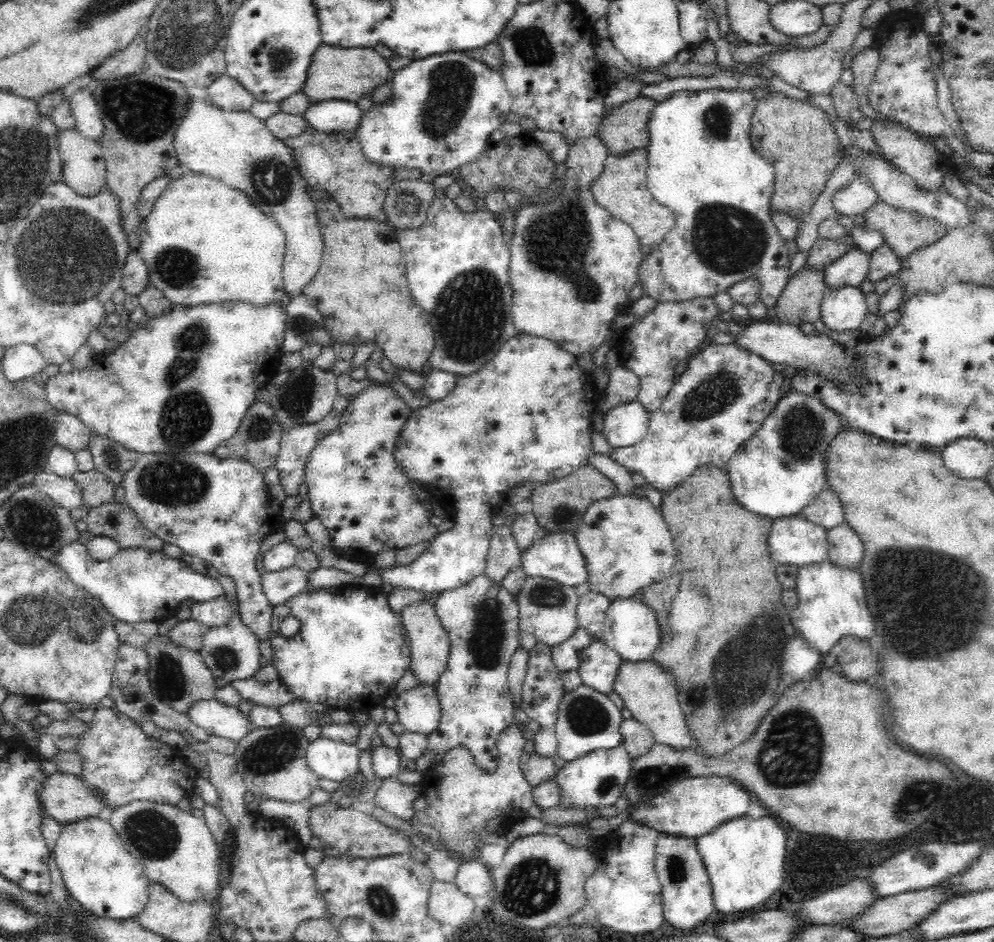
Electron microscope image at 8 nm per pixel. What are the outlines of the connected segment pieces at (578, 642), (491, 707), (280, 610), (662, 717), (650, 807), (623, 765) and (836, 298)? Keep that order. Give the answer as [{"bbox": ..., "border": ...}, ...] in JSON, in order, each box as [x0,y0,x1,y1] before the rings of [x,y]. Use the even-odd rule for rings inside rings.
[{"bbox":[551,627,594,674],"border":[[[576,627],[576,630],[562,644],[551,648],[552,659],[556,668],[562,674],[578,670],[582,652],[594,639],[588,634],[584,627]]]},{"bbox":[427,573,519,773],"border":[[[482,573],[463,585],[453,589],[444,589],[435,595],[436,614],[444,630],[448,633],[451,646],[446,672],[440,676],[435,686],[436,695],[441,709],[441,722],[434,732],[427,735],[427,749],[435,754],[444,754],[448,749],[457,745],[464,745],[470,751],[476,766],[487,773],[493,773],[499,763],[497,738],[510,725],[518,722],[514,720],[515,705],[507,682],[507,673],[513,654],[518,650],[519,641],[519,606],[516,597],[512,596],[491,576]]]},{"bbox":[269,584,411,714],"border":[[[346,584],[334,591],[310,588],[273,607],[269,632],[274,653],[271,662],[288,692],[302,702],[318,703],[350,713],[358,711],[368,714],[382,702],[411,665],[408,635],[399,614],[394,613],[388,605],[388,595],[384,587]],[[286,616],[295,616],[300,621],[300,629],[292,637],[285,637],[279,631],[279,624]]]},{"bbox":[612,659,696,751],"border":[[[649,659],[640,663],[624,661],[619,667],[612,690],[618,693],[633,719],[648,727],[656,743],[672,747],[673,750],[694,751],[696,741],[688,733],[687,720],[680,707],[676,688],[675,676],[671,676],[671,672]]]},{"bbox":[630,777,750,838],"border":[[[692,777],[676,781],[670,788],[656,792],[651,799],[630,810],[630,820],[642,822],[660,833],[670,836],[700,838],[724,821],[734,817],[748,816],[750,792],[726,777]]]},{"bbox":[554,745,632,809],"border":[[[623,745],[610,750],[592,751],[558,769],[554,780],[560,786],[560,803],[564,807],[597,809],[614,804],[623,794],[631,776],[632,758]]]},{"bbox":[820,285,868,332],"border":[[[850,285],[828,292],[820,306],[822,322],[838,332],[860,328],[868,311],[864,293]]]}]

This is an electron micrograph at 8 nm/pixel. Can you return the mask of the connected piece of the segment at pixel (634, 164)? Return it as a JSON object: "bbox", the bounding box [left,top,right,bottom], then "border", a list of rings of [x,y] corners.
{"bbox":[591,148,674,247],"border":[[[647,148],[633,149],[620,156],[609,154],[604,170],[591,187],[591,192],[597,204],[631,226],[641,245],[652,247],[662,244],[668,232],[674,228],[674,213],[654,200],[654,196],[648,191]]]}

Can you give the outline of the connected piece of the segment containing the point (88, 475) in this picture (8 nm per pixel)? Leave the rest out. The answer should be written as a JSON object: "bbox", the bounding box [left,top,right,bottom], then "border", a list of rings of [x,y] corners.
{"bbox":[72,470,117,511],"border":[[[77,470],[72,477],[80,485],[80,489],[82,489],[84,511],[114,501],[113,489],[117,485],[96,470],[92,470],[91,472]]]}

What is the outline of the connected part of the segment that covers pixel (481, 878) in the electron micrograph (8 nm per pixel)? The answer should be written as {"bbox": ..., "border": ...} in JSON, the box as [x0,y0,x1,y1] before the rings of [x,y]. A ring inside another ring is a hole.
{"bbox":[455,860,495,898],"border":[[[463,860],[458,867],[455,883],[462,893],[474,898],[486,894],[495,886],[490,867],[481,860]]]}

